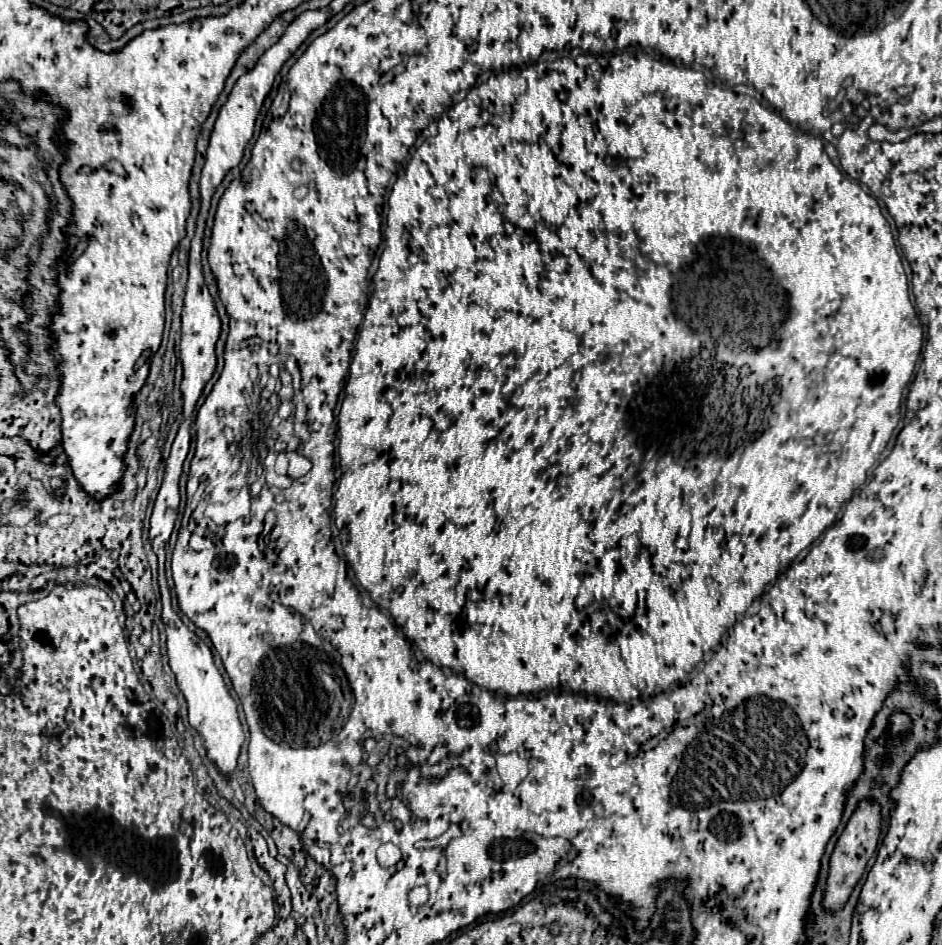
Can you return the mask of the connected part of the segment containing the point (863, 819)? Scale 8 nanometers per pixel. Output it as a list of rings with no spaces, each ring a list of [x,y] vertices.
[[[859,803],[857,811],[853,813],[853,817],[849,819],[843,835],[839,837],[835,851],[831,855],[831,869],[829,869],[829,879],[827,879],[827,887],[825,887],[825,897],[823,897],[823,905],[831,911],[839,911],[845,901],[849,899],[849,893],[853,891],[853,887],[857,885],[857,881],[861,879],[867,861],[871,859],[877,841],[879,841],[879,825],[881,825],[881,815],[879,815],[879,805],[873,803]]]

